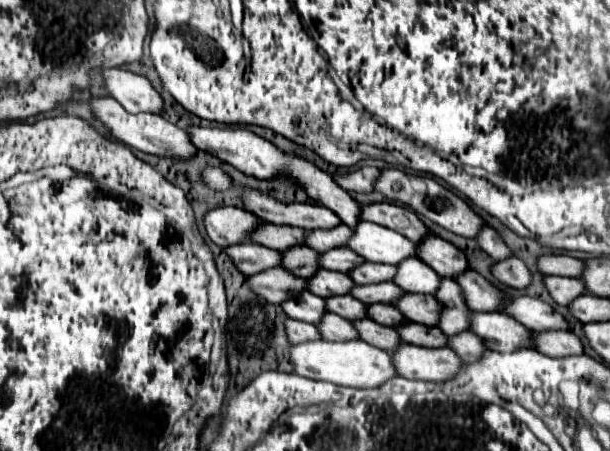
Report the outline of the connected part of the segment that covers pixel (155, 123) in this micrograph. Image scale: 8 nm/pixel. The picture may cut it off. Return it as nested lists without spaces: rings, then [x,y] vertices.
[[[91,97],[89,99],[89,107],[91,113],[109,129],[111,137],[133,147],[139,149],[143,153],[151,153],[151,155],[167,155],[167,157],[189,157],[195,155],[195,147],[193,143],[189,143],[189,135],[171,125],[169,121],[165,121],[161,115],[153,115],[153,113],[127,113],[115,99],[111,97]]]

